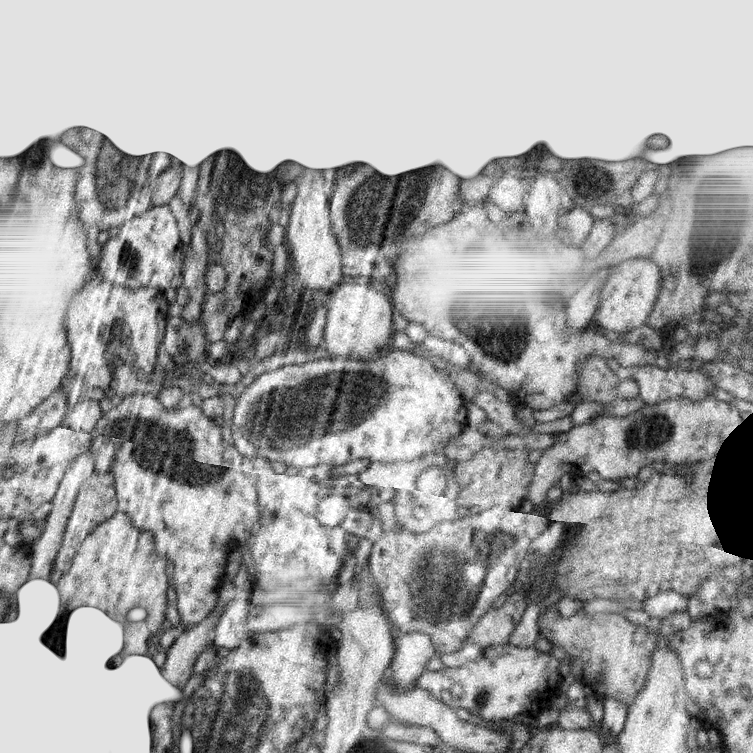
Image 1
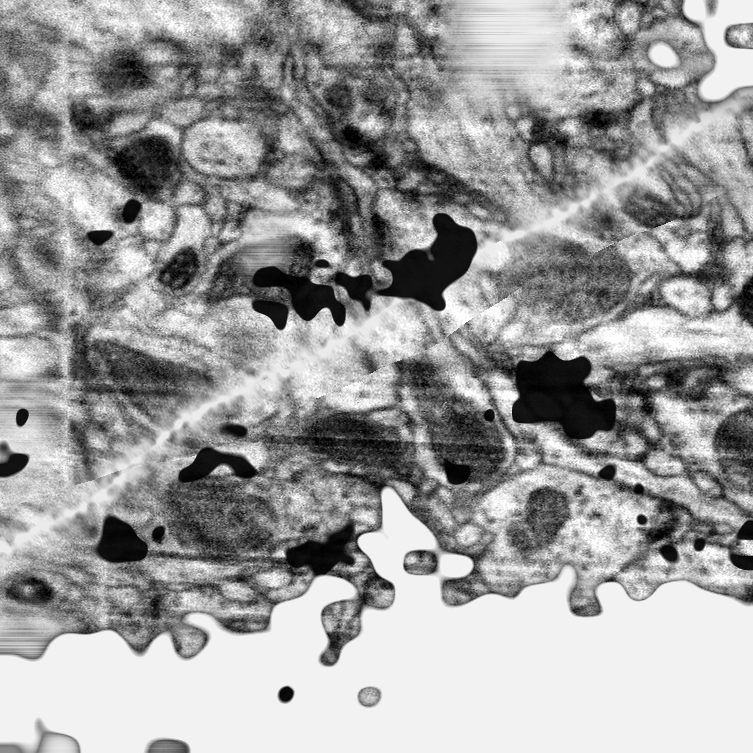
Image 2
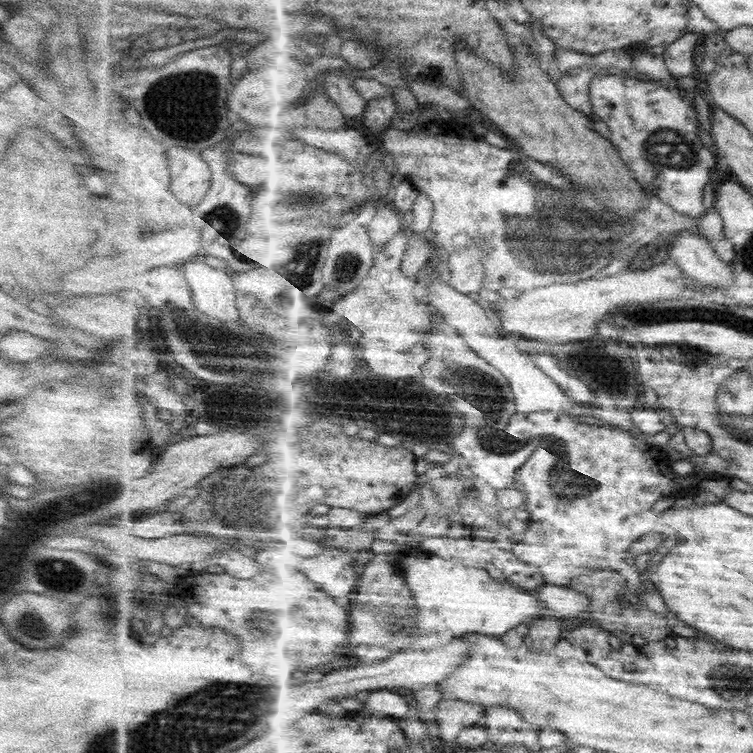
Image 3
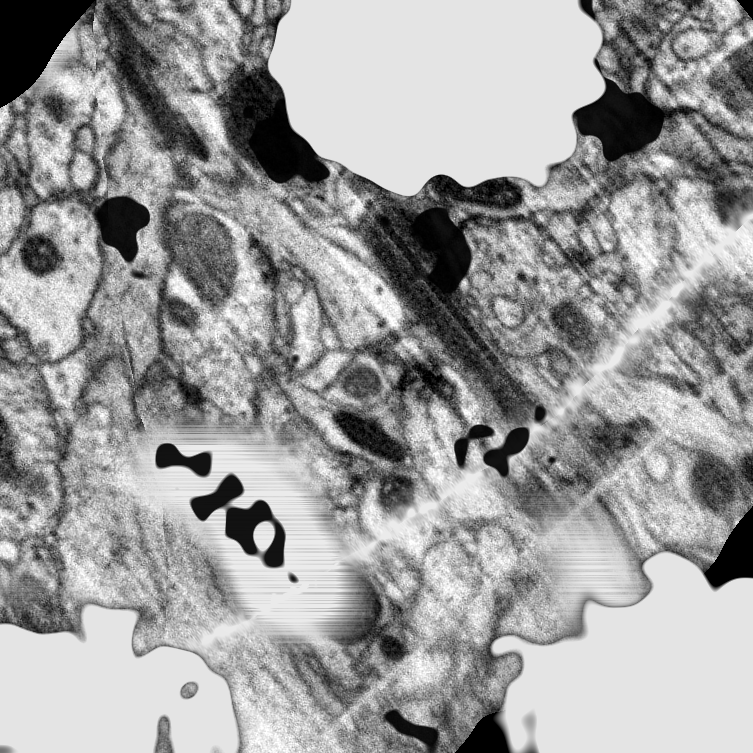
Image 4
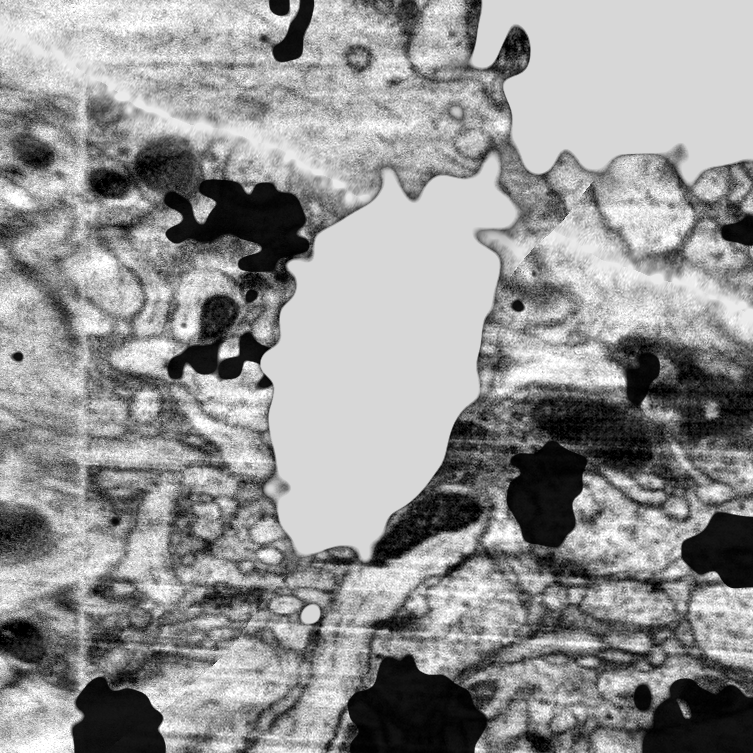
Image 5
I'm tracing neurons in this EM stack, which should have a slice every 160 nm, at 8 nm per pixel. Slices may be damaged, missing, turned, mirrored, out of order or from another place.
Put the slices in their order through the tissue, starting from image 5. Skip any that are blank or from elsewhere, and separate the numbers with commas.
5, 4, 3, 2, 1

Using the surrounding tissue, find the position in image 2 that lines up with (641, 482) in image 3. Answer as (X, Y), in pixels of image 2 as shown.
(649, 529)

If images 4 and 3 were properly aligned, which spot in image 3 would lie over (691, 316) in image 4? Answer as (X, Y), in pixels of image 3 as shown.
(191, 576)

